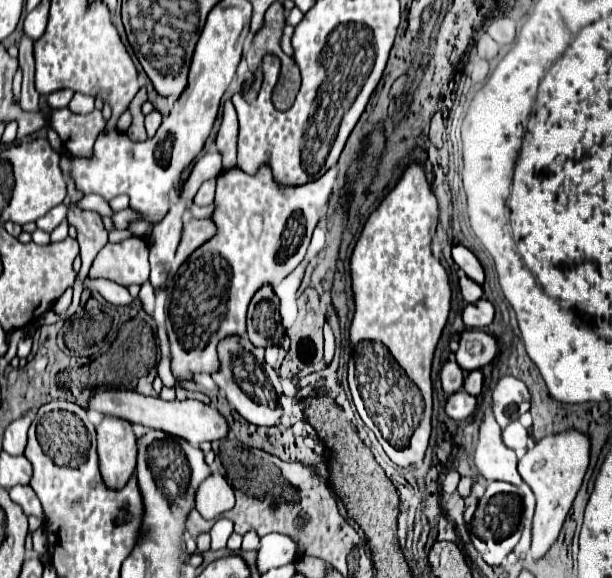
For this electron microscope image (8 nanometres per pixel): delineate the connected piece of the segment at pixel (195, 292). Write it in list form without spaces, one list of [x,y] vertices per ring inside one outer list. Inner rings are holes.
[[[262,165],[254,175],[244,173],[240,167],[222,169],[216,179],[216,197],[212,221],[216,235],[200,245],[184,265],[176,271],[176,277],[168,283],[166,305],[166,329],[172,343],[172,373],[178,379],[190,379],[190,375],[216,369],[216,345],[220,337],[228,333],[240,333],[246,337],[246,309],[254,293],[264,285],[278,285],[290,275],[306,255],[312,231],[318,223],[318,209],[330,199],[336,181],[336,171],[326,171],[320,179],[304,185],[280,185],[272,177],[268,165]]]

